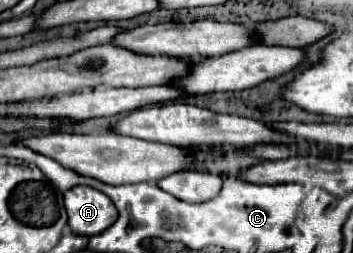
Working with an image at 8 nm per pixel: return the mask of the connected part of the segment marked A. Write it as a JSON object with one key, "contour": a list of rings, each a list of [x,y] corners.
{"contour":[[[74,186],[64,192],[64,206],[68,210],[72,232],[82,236],[100,234],[118,218],[118,210],[112,200],[90,186]]]}

